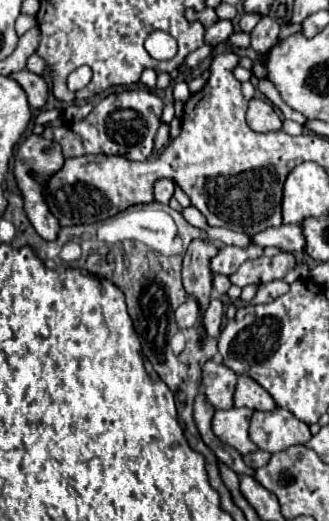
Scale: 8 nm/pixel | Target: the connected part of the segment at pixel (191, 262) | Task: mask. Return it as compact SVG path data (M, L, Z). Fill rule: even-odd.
M192 240L184 254L182 264L182 282L190 296L200 302L200 314L206 310L212 292L212 272L210 272L210 256L218 252L214 242L206 240Z

